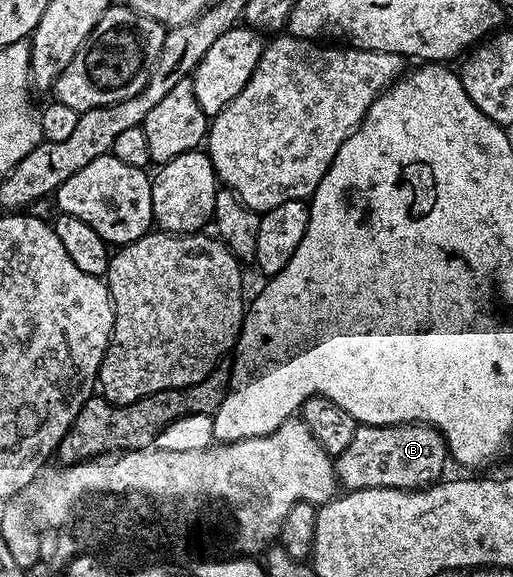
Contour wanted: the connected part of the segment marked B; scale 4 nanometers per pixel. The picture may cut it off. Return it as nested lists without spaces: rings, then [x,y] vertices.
[[[357,424],[350,445],[334,457],[337,482],[348,491],[353,489],[426,489],[445,476],[444,464],[449,464],[449,461],[448,444],[444,436],[433,425],[418,424]]]

